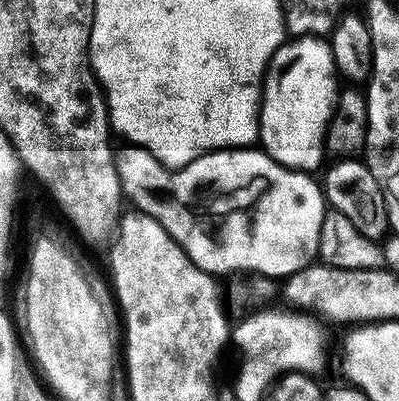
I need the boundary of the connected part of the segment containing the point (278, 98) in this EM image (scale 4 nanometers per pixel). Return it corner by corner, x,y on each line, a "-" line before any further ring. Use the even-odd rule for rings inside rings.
312,34
280,44
263,78
258,143
279,164
296,170
315,170
311,168
317,167
325,157
327,123
335,112
341,91
330,43
319,38

